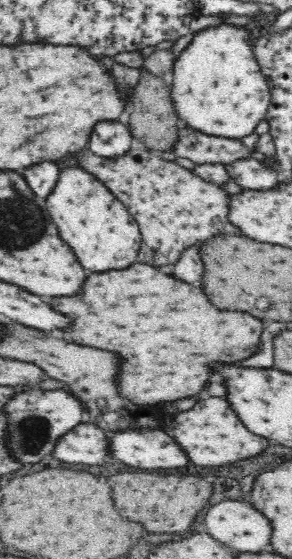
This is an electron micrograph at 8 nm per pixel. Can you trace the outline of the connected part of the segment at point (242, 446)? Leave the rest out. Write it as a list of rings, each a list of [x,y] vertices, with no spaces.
[[[208,398],[202,402],[196,402],[192,410],[176,414],[176,418],[166,428],[168,434],[174,434],[186,450],[190,450],[190,458],[194,464],[204,468],[218,468],[226,464],[234,464],[244,458],[254,458],[262,454],[270,442],[268,438],[262,438],[258,434],[252,434],[246,424],[240,420],[240,416],[232,410],[228,398]]]

